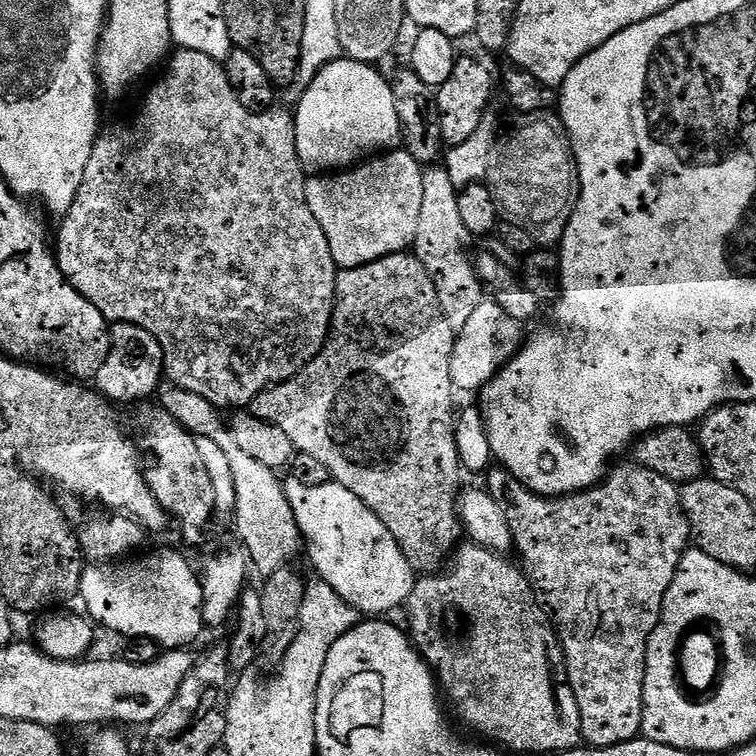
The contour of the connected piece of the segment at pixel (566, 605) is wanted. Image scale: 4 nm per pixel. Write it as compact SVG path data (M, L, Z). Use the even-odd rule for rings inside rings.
M635 462L619 464L617 463L596 487L588 488L585 492L574 492L570 496L555 498L536 495L522 482L518 482L518 478L511 476L503 466L493 467L486 476L488 479L486 490L494 498L494 502L498 502L498 506L502 506L502 510L506 514L506 522L510 526L515 551L517 553L520 551L520 556L524 559L525 564L523 567L530 577L530 583L538 593L540 603L550 613L550 619L560 637L560 644L564 647L564 665L568 671L568 681L574 690L574 698L578 702L580 734L583 743L593 748L613 748L637 739L641 735L648 640L654 634L660 621L660 611L664 605L666 590L670 590L670 582L674 582L676 571L680 569L680 560L688 551L692 540L692 527L682 510L679 487L671 484L666 478L662 478L662 474L654 474L654 470L644 468Z

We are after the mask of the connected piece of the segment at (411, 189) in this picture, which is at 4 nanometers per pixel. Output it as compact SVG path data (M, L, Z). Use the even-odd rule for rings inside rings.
M389 150L347 170L340 170L335 174L312 174L305 179L306 202L314 218L318 218L318 226L322 226L326 242L330 242L330 254L337 269L357 268L415 245L416 235L425 215L422 210L423 177L424 168L409 152Z

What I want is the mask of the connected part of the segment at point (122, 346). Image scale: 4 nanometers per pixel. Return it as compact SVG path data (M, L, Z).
M115 321L109 327L110 350L106 364L96 375L97 391L111 403L126 404L153 397L164 378L164 351L149 331L124 321Z

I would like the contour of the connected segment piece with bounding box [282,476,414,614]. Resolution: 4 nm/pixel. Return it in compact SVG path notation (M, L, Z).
M290 476L282 485L319 579L334 586L334 590L362 614L388 614L384 612L394 611L399 604L400 607L407 605L414 583L408 559L394 534L382 526L358 497L335 482L308 487Z

